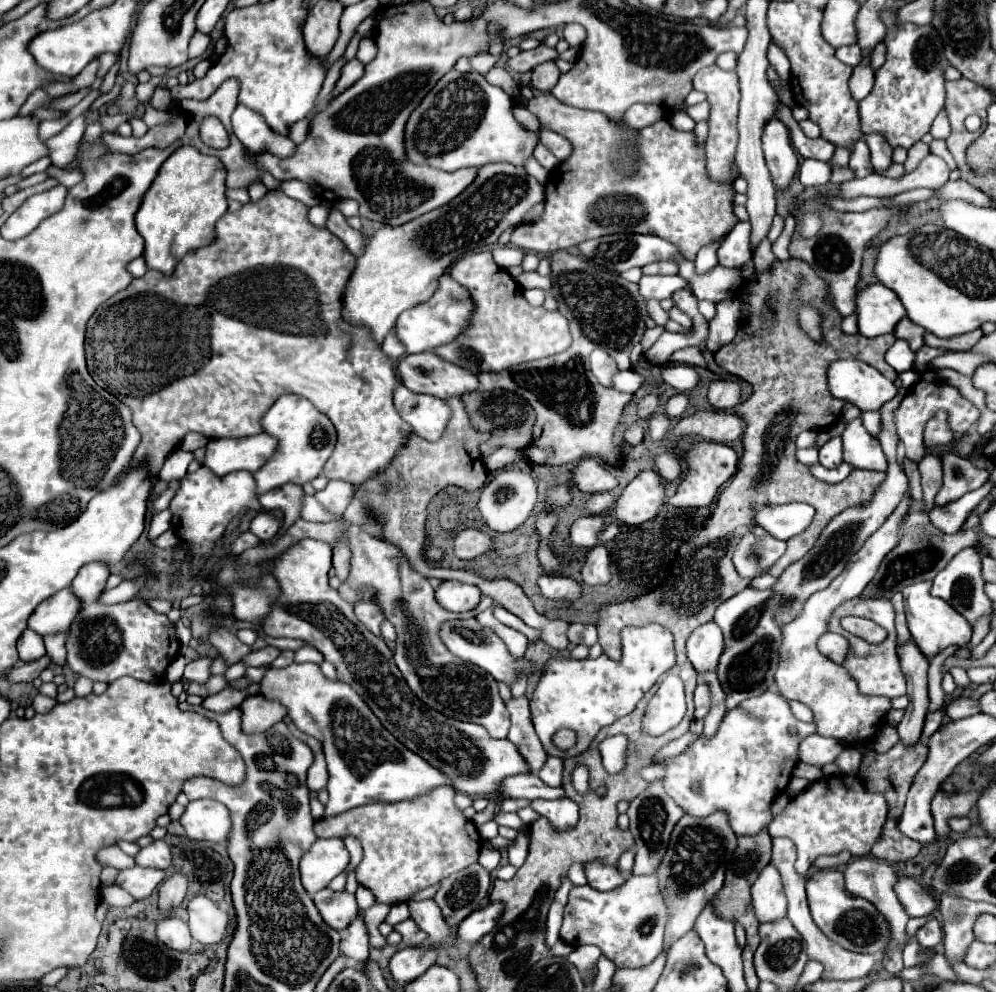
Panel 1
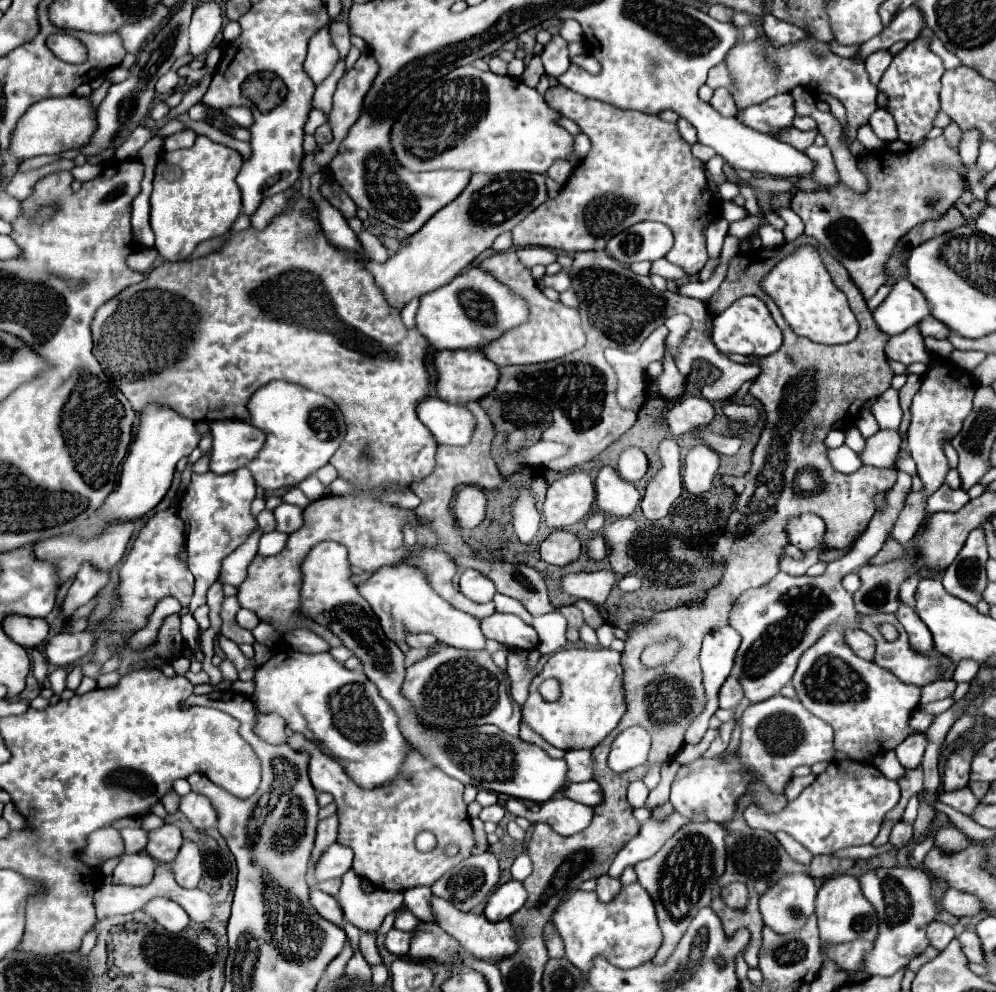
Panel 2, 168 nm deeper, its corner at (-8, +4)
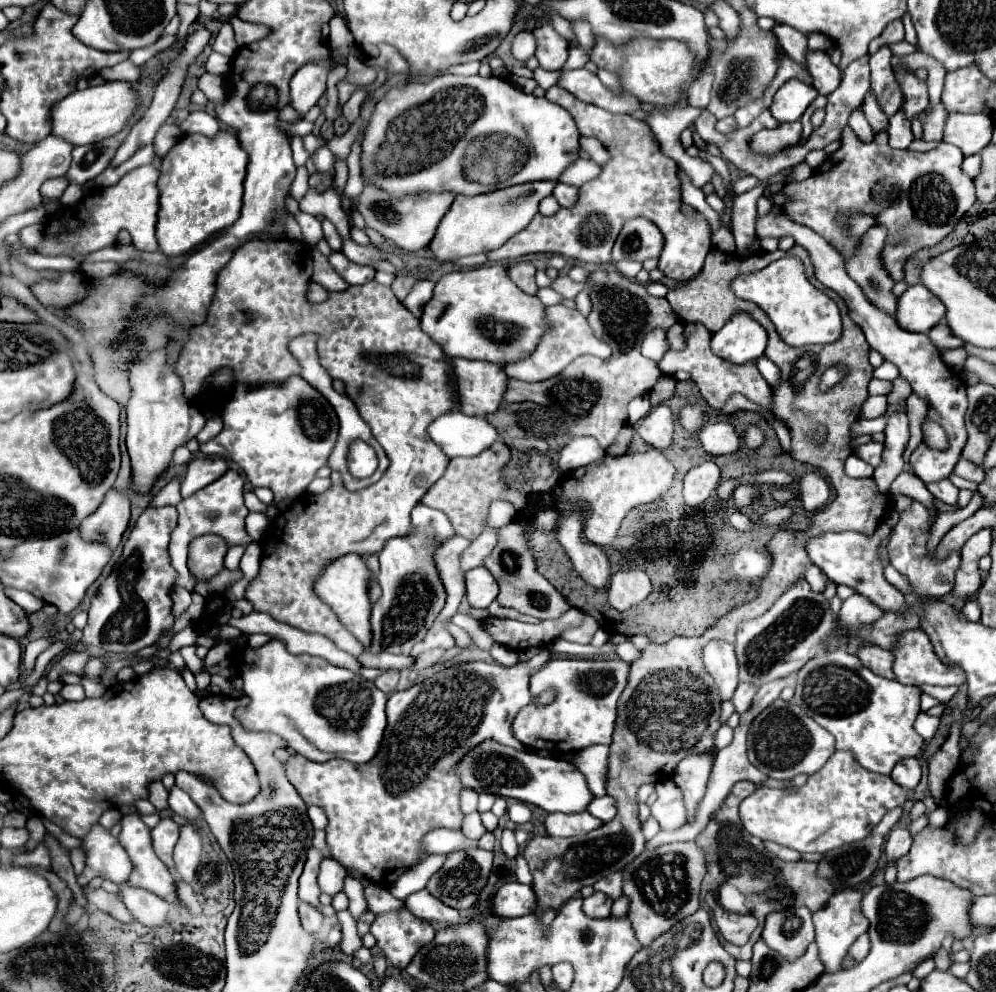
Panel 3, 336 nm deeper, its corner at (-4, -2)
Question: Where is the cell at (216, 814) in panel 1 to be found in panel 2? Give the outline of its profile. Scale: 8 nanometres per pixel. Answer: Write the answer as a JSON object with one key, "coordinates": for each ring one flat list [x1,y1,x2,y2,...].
{"coordinates":[[190,792,188,796,182,798,180,812,184,812,186,818,190,820,190,824,198,830,210,830,218,822,216,808,210,804,210,800,206,796,196,794,196,792]]}

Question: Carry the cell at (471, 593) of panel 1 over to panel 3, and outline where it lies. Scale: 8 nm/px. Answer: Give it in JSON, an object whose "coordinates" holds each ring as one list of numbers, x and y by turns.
{"coordinates":[[486,568,466,572,466,598,472,608,488,608,498,596,498,584]]}

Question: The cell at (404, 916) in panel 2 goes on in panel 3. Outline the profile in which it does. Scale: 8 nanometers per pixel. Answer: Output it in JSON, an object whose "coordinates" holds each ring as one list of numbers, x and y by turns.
{"coordinates":[[368,884,364,888,364,898,368,902,368,908,374,912,374,914,382,914,382,912,388,912,388,910,398,910,402,904,402,900,394,898,386,888,378,886,378,884]]}

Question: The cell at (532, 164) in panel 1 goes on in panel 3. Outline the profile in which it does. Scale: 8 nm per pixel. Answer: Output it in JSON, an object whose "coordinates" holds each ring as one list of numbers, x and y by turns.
{"coordinates":[[548,196,548,198,544,198,544,200,540,202,540,214,542,214,542,216,552,216,552,214,556,214,558,210,560,210,560,204,556,202,554,196]]}

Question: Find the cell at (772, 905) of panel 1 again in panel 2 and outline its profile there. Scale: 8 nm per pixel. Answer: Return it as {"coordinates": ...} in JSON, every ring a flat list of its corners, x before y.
{"coordinates":[[806,874,782,876,766,890,760,898,760,914,764,924,770,926,776,934,788,934,806,922,814,912,816,886,814,880]]}

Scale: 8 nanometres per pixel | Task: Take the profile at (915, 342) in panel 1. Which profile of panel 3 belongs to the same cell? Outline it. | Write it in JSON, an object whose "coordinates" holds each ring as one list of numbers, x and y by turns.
{"coordinates":[[940,322,938,326,934,326,934,328,928,332,928,336,930,336,930,340,932,340,940,350,944,350,944,348,958,348,958,346,964,346,964,344,966,344,962,338,956,338,956,336,952,334,952,330,948,328,948,324,944,324,944,322]]}

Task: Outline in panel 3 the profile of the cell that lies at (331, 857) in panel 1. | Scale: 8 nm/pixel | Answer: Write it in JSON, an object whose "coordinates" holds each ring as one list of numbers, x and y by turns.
{"coordinates":[[324,858,320,862,320,874,318,874,318,884,320,884,320,890,324,894,338,894,342,890,342,884,344,884,344,878,346,878,346,870,340,862,336,862,334,858]]}

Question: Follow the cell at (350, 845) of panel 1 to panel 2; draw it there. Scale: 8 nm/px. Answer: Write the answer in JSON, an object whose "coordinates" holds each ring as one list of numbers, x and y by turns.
{"coordinates":[[352,868,342,876,342,888,336,898,344,910,344,918,350,924,354,924,362,932,374,934,382,926,384,916,402,906,402,892,362,892,360,876]]}

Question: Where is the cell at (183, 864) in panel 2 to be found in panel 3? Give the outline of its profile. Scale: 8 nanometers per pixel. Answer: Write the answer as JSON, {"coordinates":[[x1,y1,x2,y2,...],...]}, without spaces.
{"coordinates":[[184,824,180,828,180,840,174,850,174,862,176,862,176,874,192,882,196,868,200,864,200,852,202,852,202,838,198,830,192,824]]}

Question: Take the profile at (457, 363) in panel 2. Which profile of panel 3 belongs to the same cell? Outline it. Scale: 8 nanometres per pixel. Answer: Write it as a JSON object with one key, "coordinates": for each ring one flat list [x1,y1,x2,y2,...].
{"coordinates":[[454,358,454,374,460,394,460,408,468,416,486,416,504,402,508,376,502,366]]}

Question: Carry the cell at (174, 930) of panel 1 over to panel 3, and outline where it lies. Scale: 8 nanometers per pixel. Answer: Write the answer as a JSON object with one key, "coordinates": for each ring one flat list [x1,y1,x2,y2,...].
{"coordinates":[[124,882,120,886,120,896,126,904,126,908,134,914,134,918,144,926,160,926,168,920,170,904,158,898,156,894,150,894,150,890,138,890,136,886,130,886]]}

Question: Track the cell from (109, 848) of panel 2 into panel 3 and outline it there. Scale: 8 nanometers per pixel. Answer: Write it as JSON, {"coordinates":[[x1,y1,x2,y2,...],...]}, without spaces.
{"coordinates":[[130,814,122,818,122,832,118,842,128,852,134,870,128,878,132,886,142,886,160,898,168,898,172,904,178,904,174,876,170,870,160,862,160,858,152,850,150,828,140,820,138,814]]}

